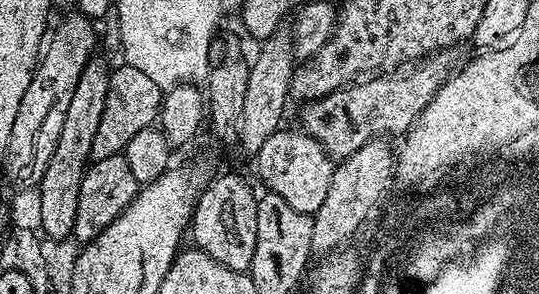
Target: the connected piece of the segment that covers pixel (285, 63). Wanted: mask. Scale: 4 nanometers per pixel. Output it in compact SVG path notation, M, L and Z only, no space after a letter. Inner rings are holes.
M285 31L272 33L260 42L261 54L252 58L247 79L247 96L243 99L243 119L237 132L237 141L241 149L249 155L256 155L259 147L271 139L282 128L281 116L285 113L285 104L290 104L289 84L293 78L295 58L292 54L293 42Z

